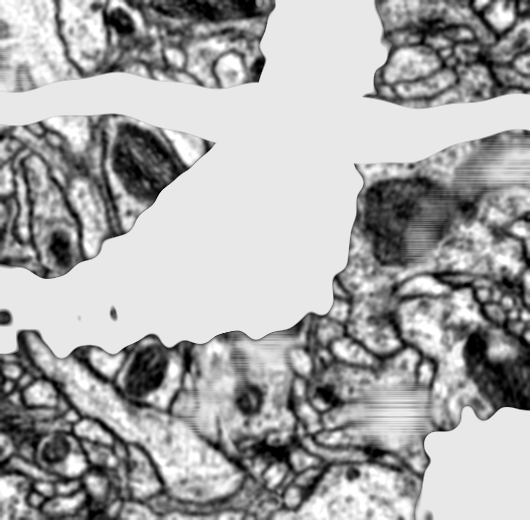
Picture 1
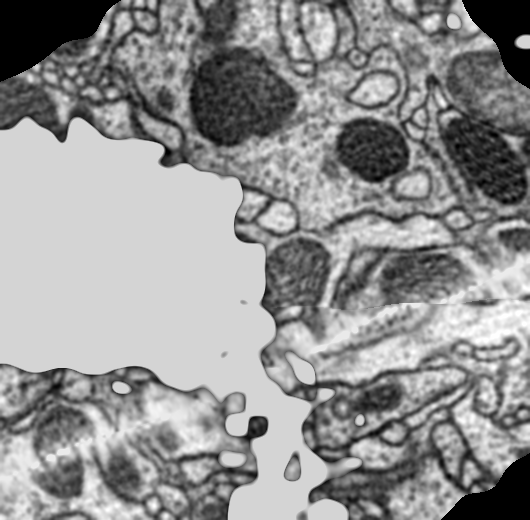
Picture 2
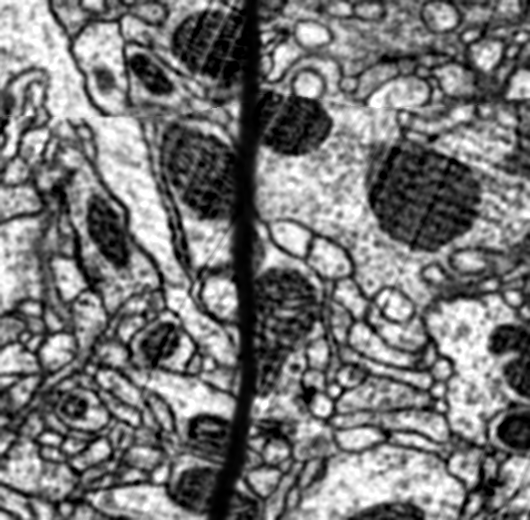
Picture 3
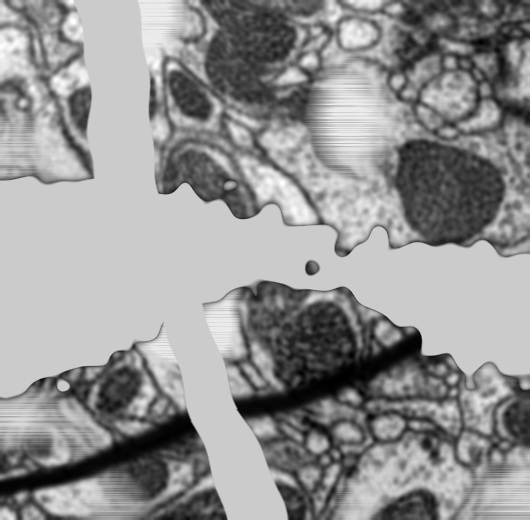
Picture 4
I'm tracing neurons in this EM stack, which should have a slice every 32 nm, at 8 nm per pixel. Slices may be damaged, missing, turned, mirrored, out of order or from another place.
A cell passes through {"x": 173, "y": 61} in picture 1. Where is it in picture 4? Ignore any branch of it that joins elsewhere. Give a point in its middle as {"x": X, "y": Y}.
{"x": 241, "y": 136}

